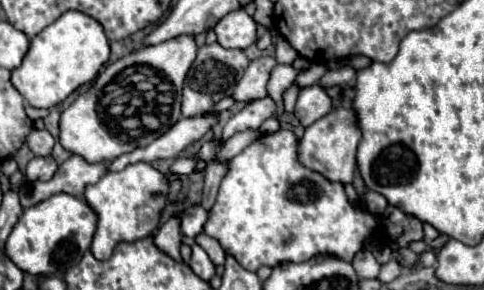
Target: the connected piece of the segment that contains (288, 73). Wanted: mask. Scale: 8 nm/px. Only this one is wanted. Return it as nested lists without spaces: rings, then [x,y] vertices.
[[[276,64],[270,72],[270,98],[278,104],[278,108],[282,106],[282,92],[296,80],[296,76],[302,70],[294,68],[294,66],[286,66],[286,64]]]

